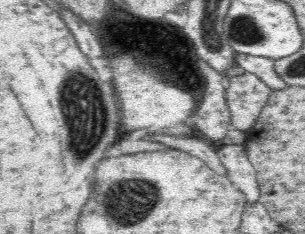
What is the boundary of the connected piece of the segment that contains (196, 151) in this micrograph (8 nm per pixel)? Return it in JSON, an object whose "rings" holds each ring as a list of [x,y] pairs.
{"rings":[[[139,130],[139,132],[135,132],[135,134],[129,134],[129,140],[149,140],[149,142],[161,142],[161,144],[167,144],[167,146],[171,146],[173,149],[177,149],[190,155],[196,156],[200,158],[203,162],[207,163],[207,166],[214,170],[218,175],[221,175],[223,178],[226,178],[226,168],[223,166],[217,151],[199,139],[199,137],[183,137],[179,138],[179,136],[151,136],[149,134],[151,130]]]}

